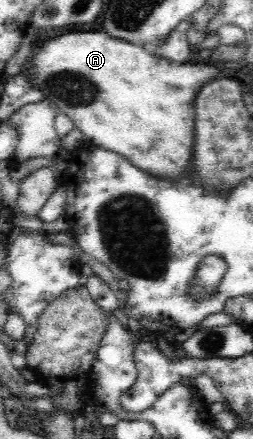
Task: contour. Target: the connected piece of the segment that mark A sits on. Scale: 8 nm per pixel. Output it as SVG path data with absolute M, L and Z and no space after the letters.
M70 31L69 33L62 33L58 37L50 37L50 39L42 39L36 41L32 47L32 54L26 59L22 67L24 70L25 81L34 89L39 89L43 93L43 97L51 101L53 105L58 108L59 113L62 113L70 119L74 127L78 128L87 142L96 148L106 149L108 151L123 155L136 168L143 169L155 176L170 178L172 180L184 180L187 176L188 160L191 156L192 144L194 144L194 98L207 83L210 83L216 78L230 77L226 74L222 65L210 65L205 61L198 64L191 65L184 63L179 65L170 62L166 58L156 56L151 50L144 49L139 45L128 45L128 42L112 39L106 33L96 33L96 31Z

